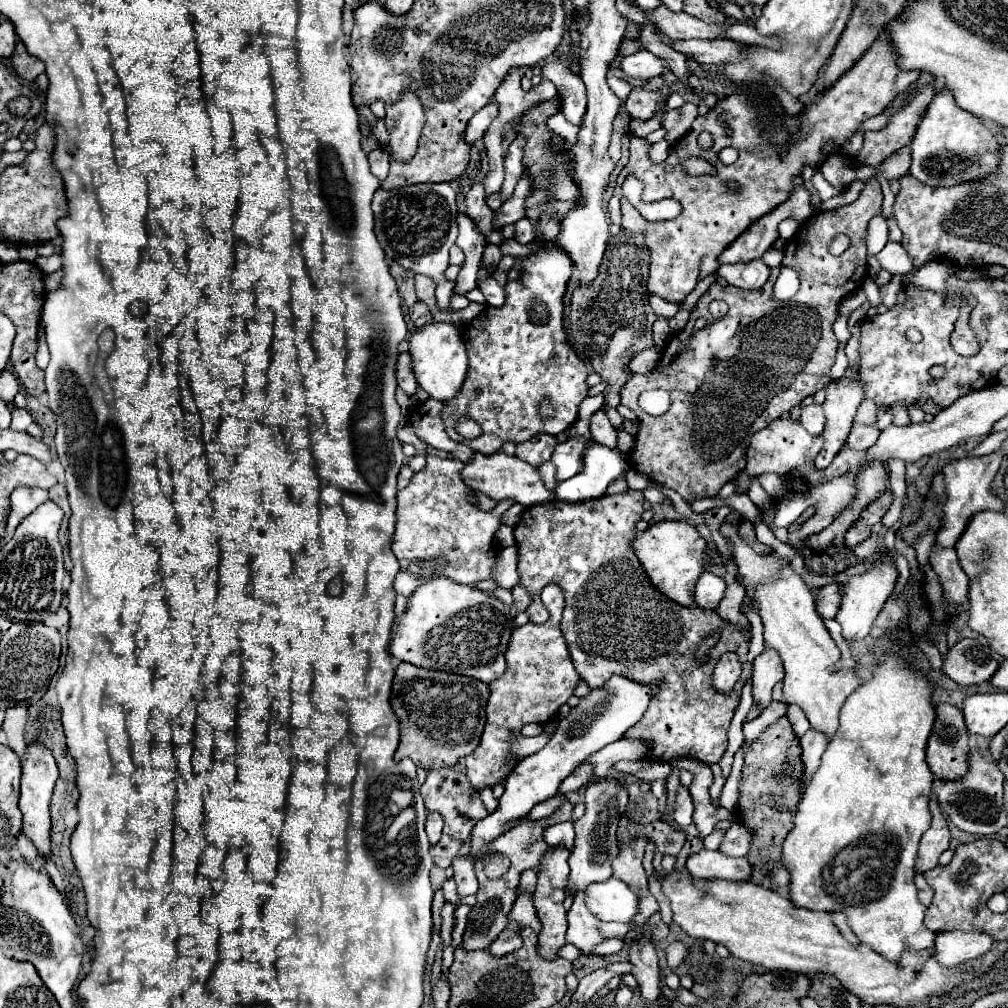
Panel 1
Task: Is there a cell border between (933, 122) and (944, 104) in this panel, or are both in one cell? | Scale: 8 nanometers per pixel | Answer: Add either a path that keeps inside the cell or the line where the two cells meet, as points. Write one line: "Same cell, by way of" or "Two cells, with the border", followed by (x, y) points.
Same cell, by way of (936, 113)

